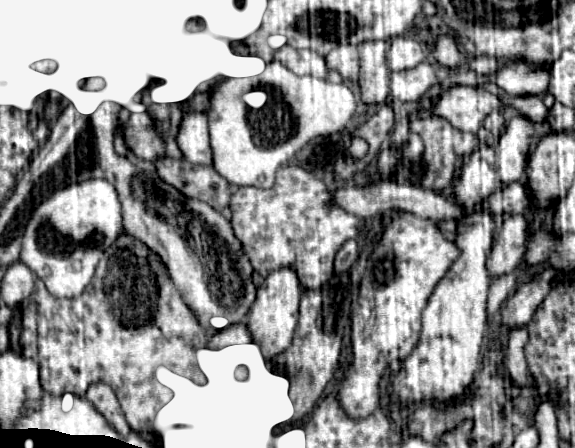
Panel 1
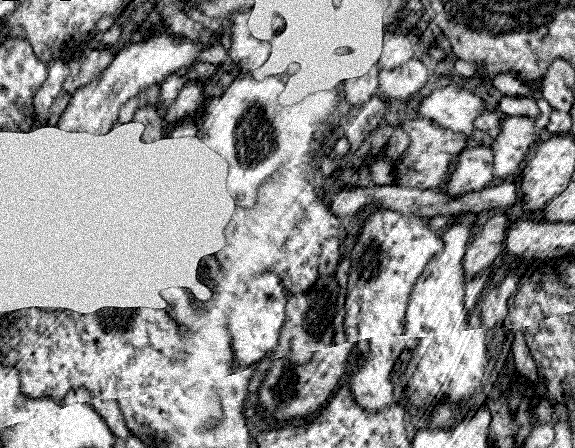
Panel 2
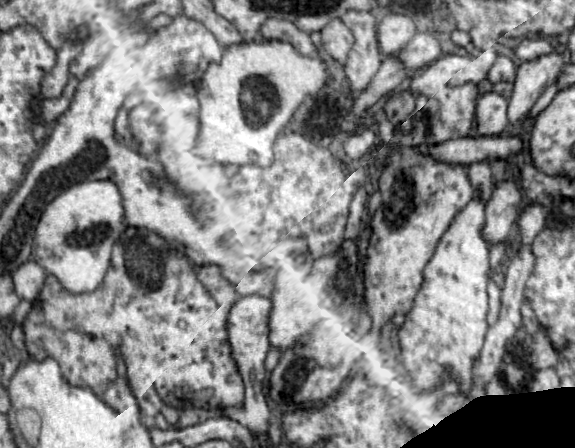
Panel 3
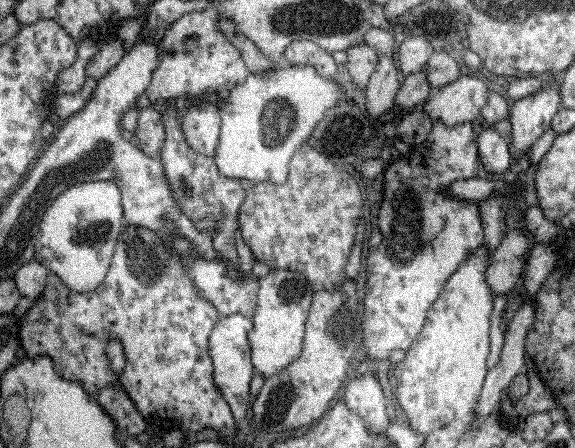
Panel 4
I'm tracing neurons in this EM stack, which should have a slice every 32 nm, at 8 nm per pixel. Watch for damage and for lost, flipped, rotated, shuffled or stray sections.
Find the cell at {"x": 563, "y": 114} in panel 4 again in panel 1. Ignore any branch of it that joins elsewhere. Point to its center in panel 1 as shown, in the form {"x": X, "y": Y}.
{"x": 562, "y": 118}

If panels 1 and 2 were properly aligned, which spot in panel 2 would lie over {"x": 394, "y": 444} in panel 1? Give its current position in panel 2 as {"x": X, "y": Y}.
{"x": 412, "y": 435}

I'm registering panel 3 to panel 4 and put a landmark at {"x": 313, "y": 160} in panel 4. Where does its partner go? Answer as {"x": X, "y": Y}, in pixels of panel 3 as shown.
{"x": 296, "y": 142}

